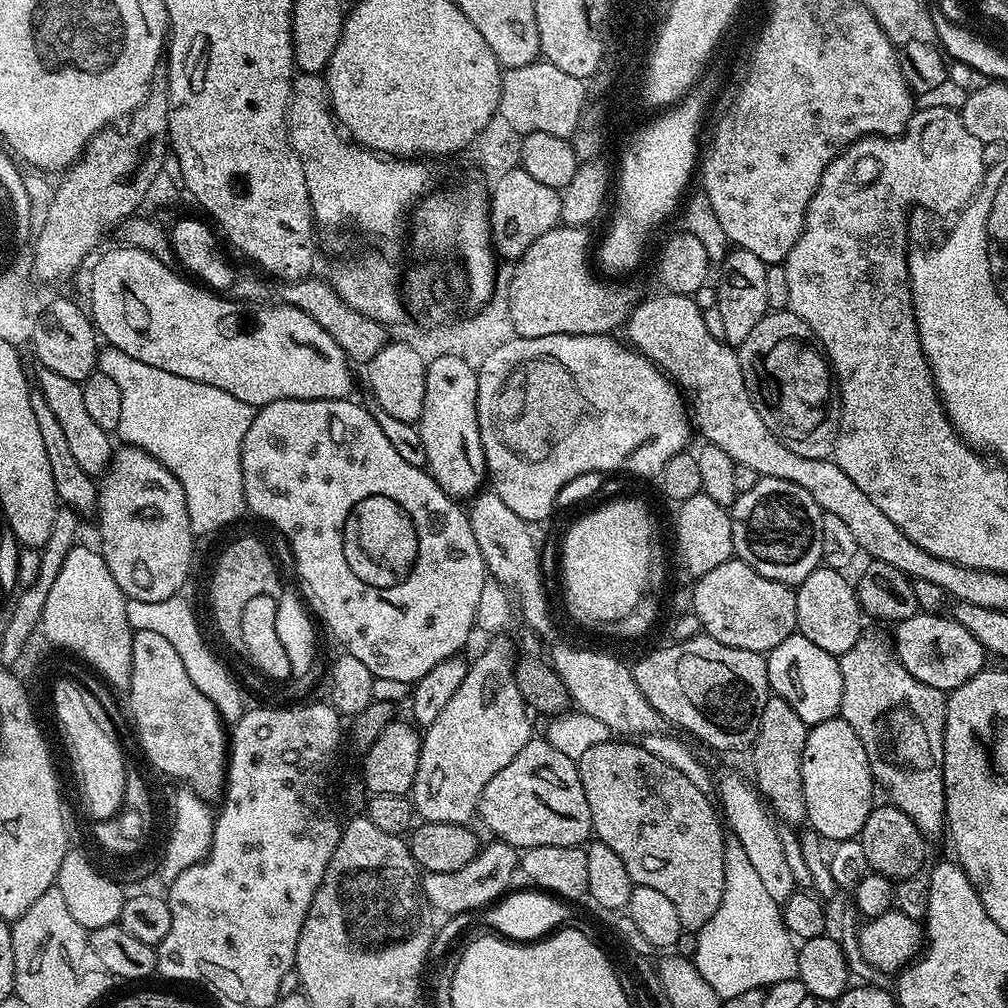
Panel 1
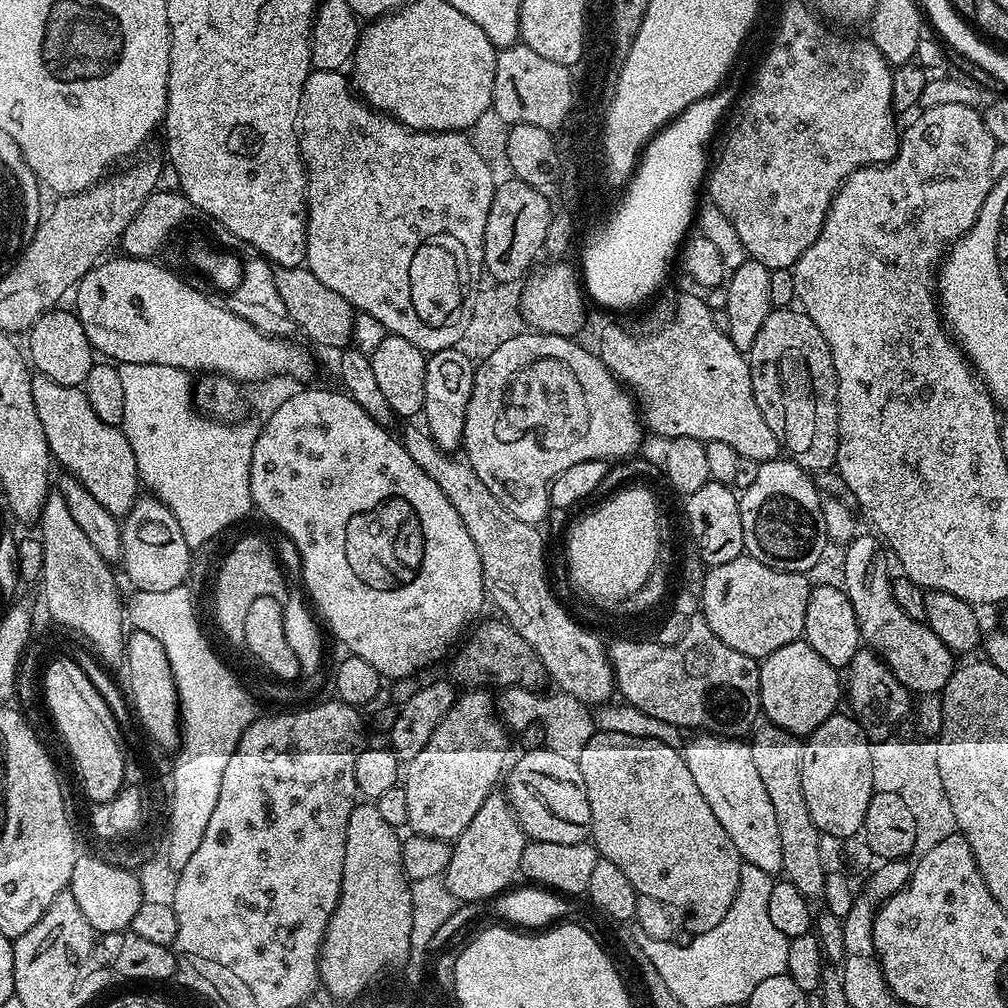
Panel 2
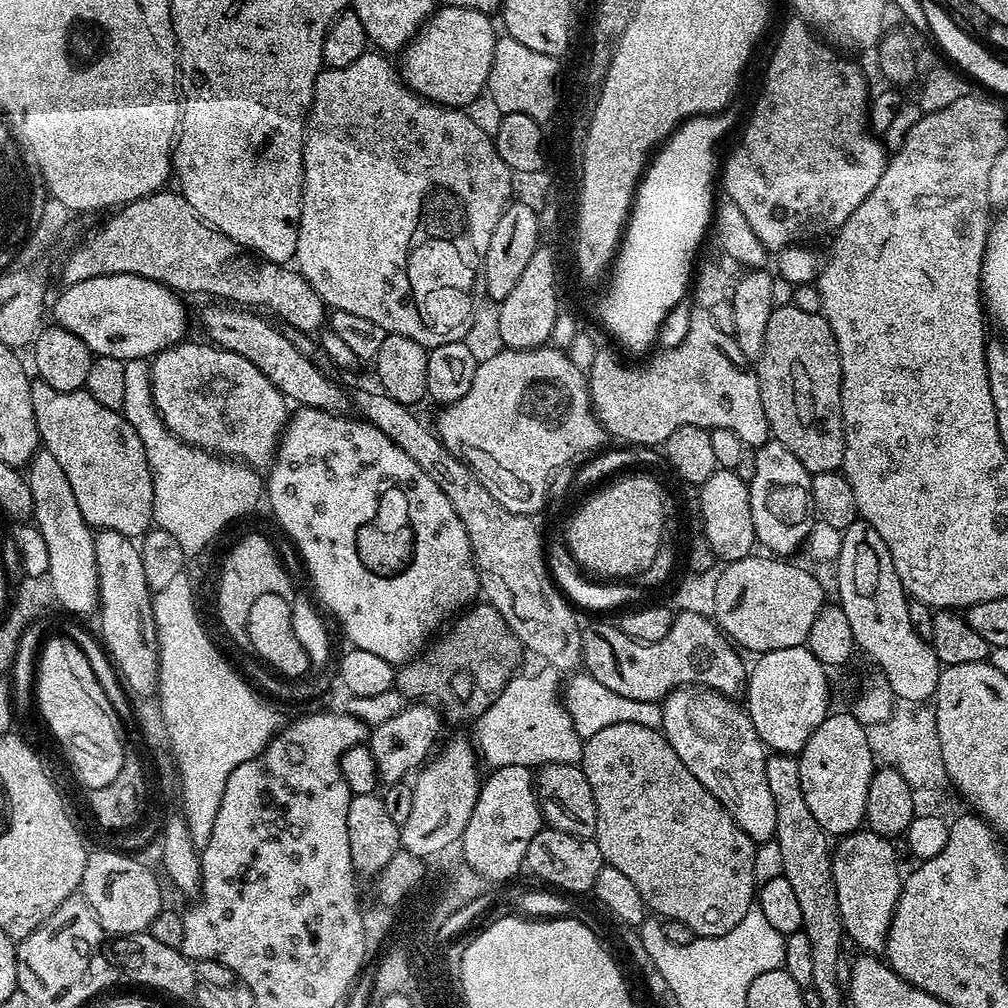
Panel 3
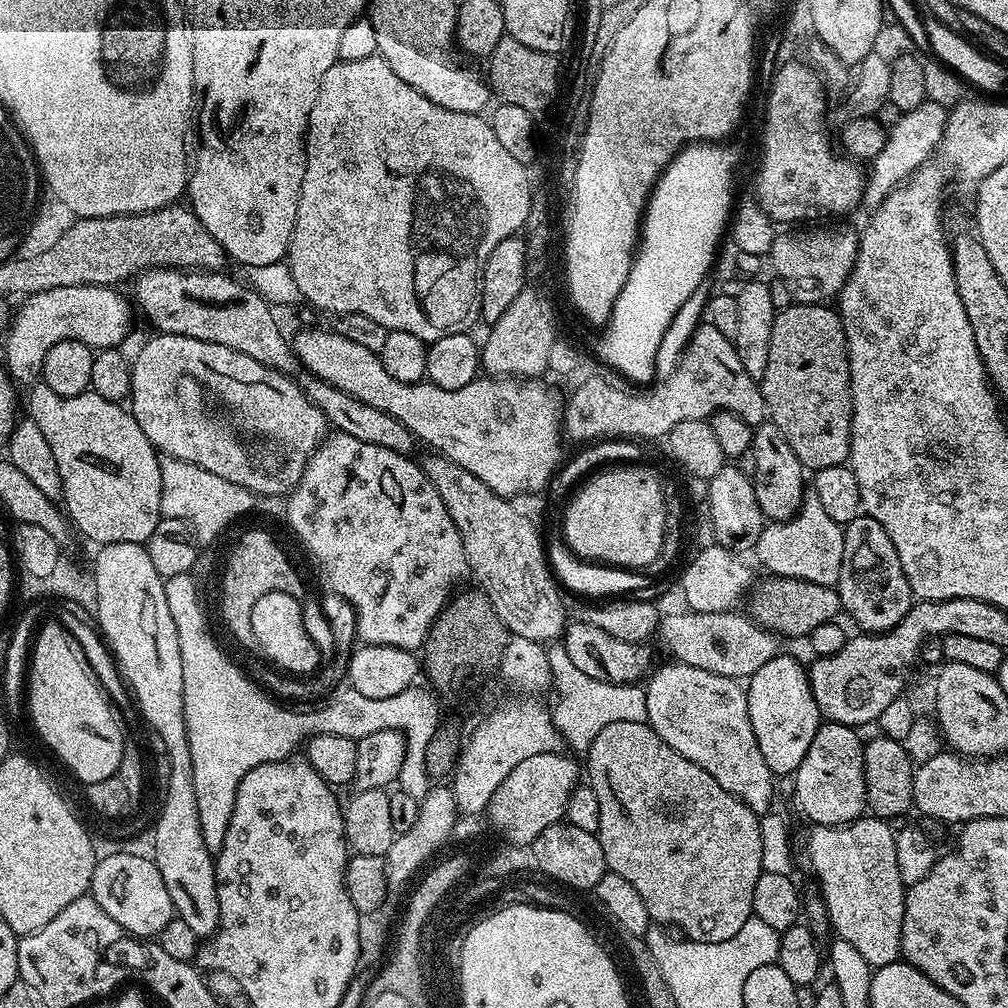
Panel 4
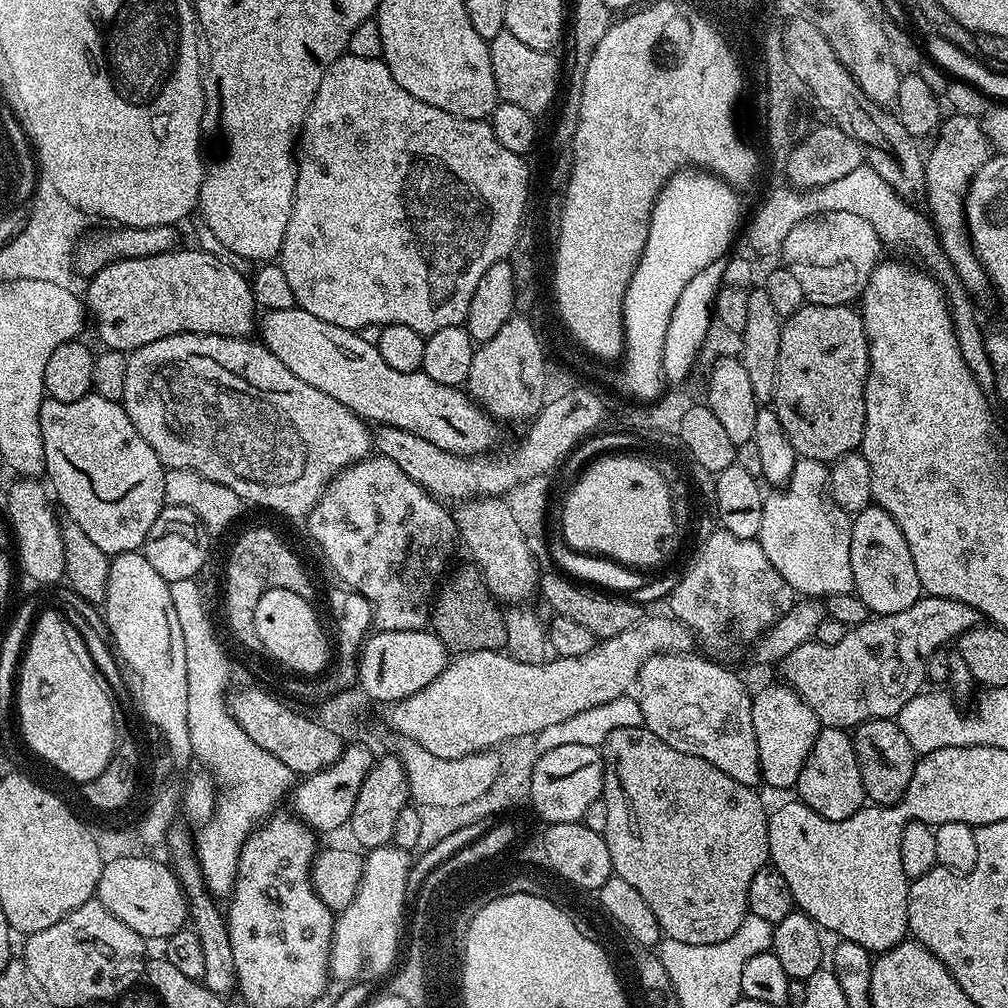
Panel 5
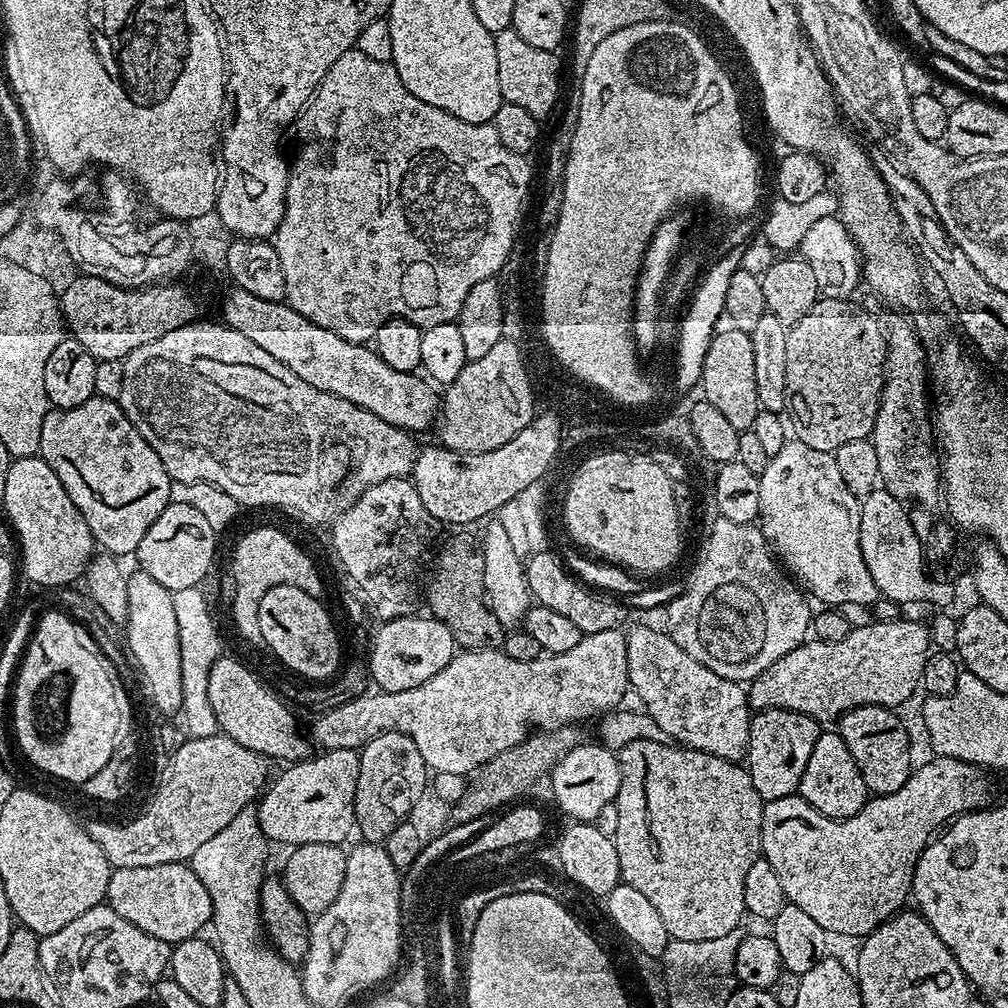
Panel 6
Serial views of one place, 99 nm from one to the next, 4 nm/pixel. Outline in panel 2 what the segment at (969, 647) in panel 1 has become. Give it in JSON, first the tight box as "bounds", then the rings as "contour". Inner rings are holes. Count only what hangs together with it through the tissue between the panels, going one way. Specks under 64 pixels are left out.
{"bounds":[843,534,954,694],"contour":[[[858,534],[843,549],[844,580],[854,614],[858,618],[860,639],[871,651],[883,660],[887,668],[913,694],[943,693],[954,671],[954,653],[945,646],[942,638],[934,634],[927,624],[911,620],[894,602],[892,597],[892,580],[889,577],[876,576],[875,535]]]}

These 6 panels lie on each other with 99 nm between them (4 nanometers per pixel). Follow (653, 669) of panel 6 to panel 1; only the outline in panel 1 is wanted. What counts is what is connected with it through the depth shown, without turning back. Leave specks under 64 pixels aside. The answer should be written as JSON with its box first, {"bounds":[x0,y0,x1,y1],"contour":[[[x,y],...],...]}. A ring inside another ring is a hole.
{"bounds":[718,773,798,906],"contour":[[[726,773],[721,780],[718,780],[718,792],[719,788],[718,808],[722,813],[723,823],[742,846],[742,850],[746,850],[750,866],[757,871],[762,886],[769,892],[769,897],[776,904],[783,906],[789,900],[790,894],[797,891],[798,884],[796,884],[796,876],[788,860],[784,844],[776,830],[777,823],[755,787],[749,781],[747,784],[738,773]]]}

